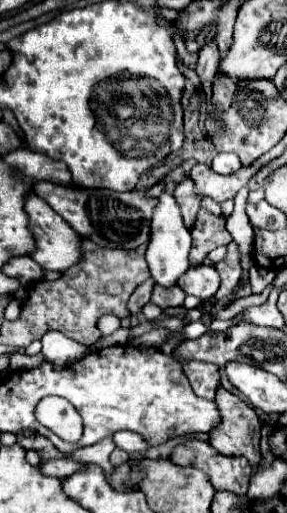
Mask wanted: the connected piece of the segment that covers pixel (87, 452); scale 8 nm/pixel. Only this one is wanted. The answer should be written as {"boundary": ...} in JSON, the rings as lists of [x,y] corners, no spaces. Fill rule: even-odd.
{"boundary":[[[102,439],[100,443],[94,443],[94,445],[90,445],[90,447],[84,447],[84,449],[78,449],[78,451],[74,451],[72,455],[68,455],[68,457],[72,457],[72,459],[78,459],[78,461],[82,461],[82,463],[96,463],[96,465],[100,465],[104,471],[106,471],[106,478],[109,478],[112,475],[112,465],[110,465],[110,461],[108,461],[108,457],[110,457],[110,453],[114,451],[114,441],[112,439]]]}

